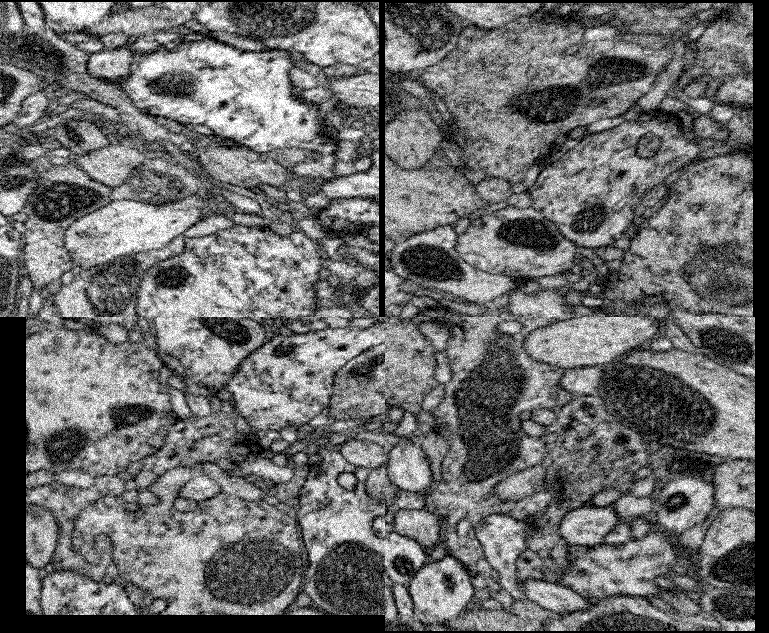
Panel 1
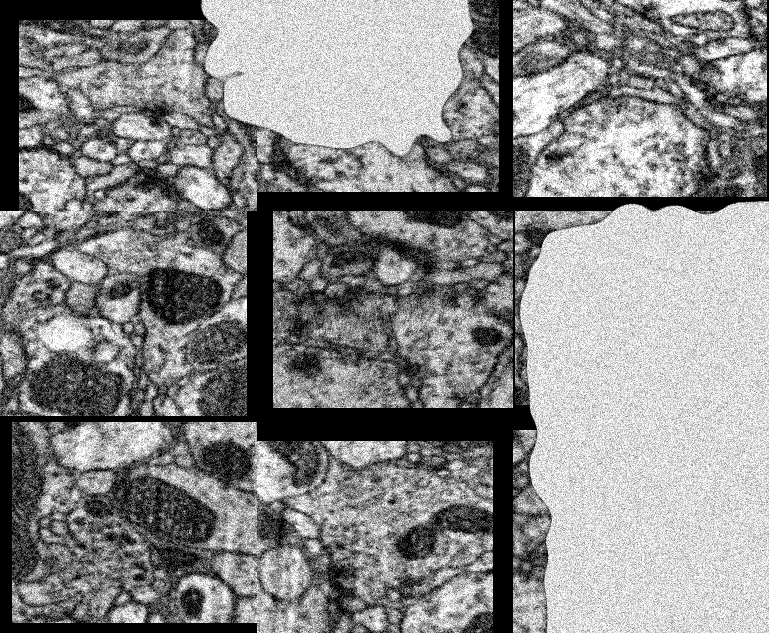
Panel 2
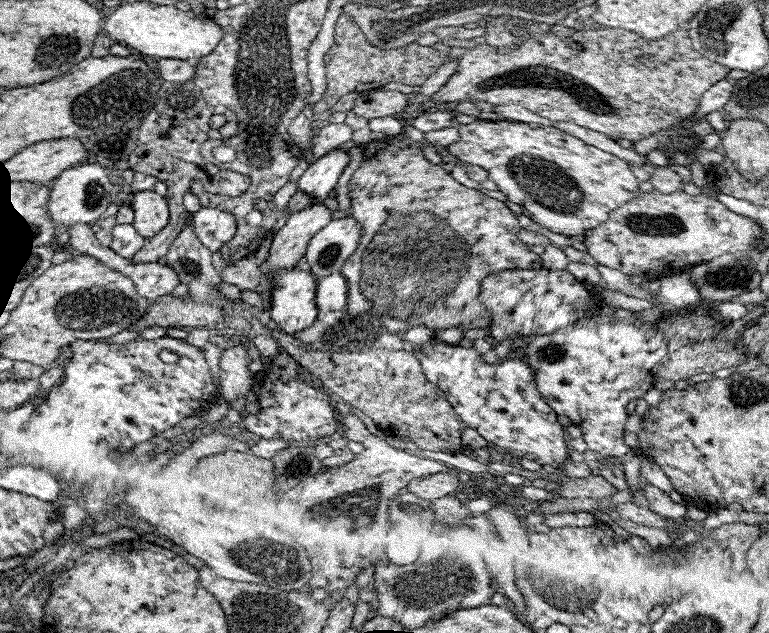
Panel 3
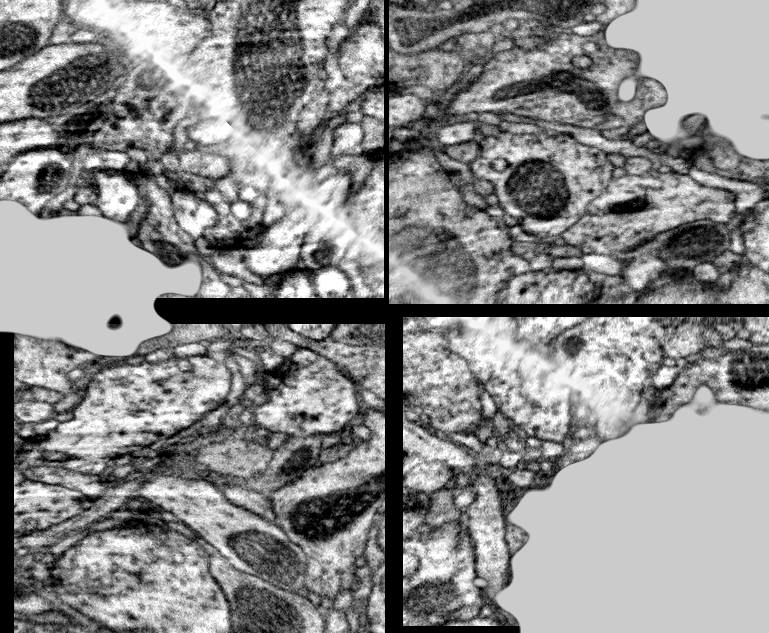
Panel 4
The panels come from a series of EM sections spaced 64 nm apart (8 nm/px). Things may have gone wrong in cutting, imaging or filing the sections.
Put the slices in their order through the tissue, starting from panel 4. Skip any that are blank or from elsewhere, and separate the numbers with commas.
4, 3, 2, 1

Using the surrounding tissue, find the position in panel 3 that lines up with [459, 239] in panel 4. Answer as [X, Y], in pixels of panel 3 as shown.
[450, 215]

